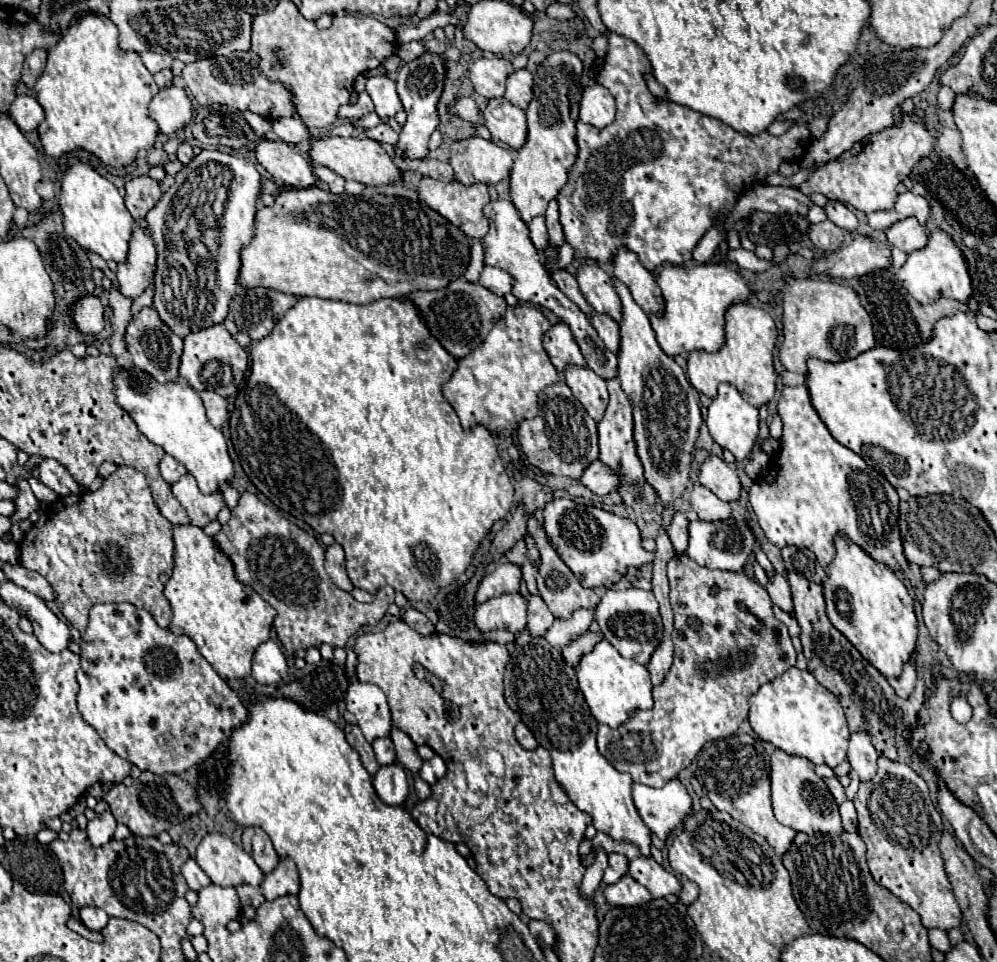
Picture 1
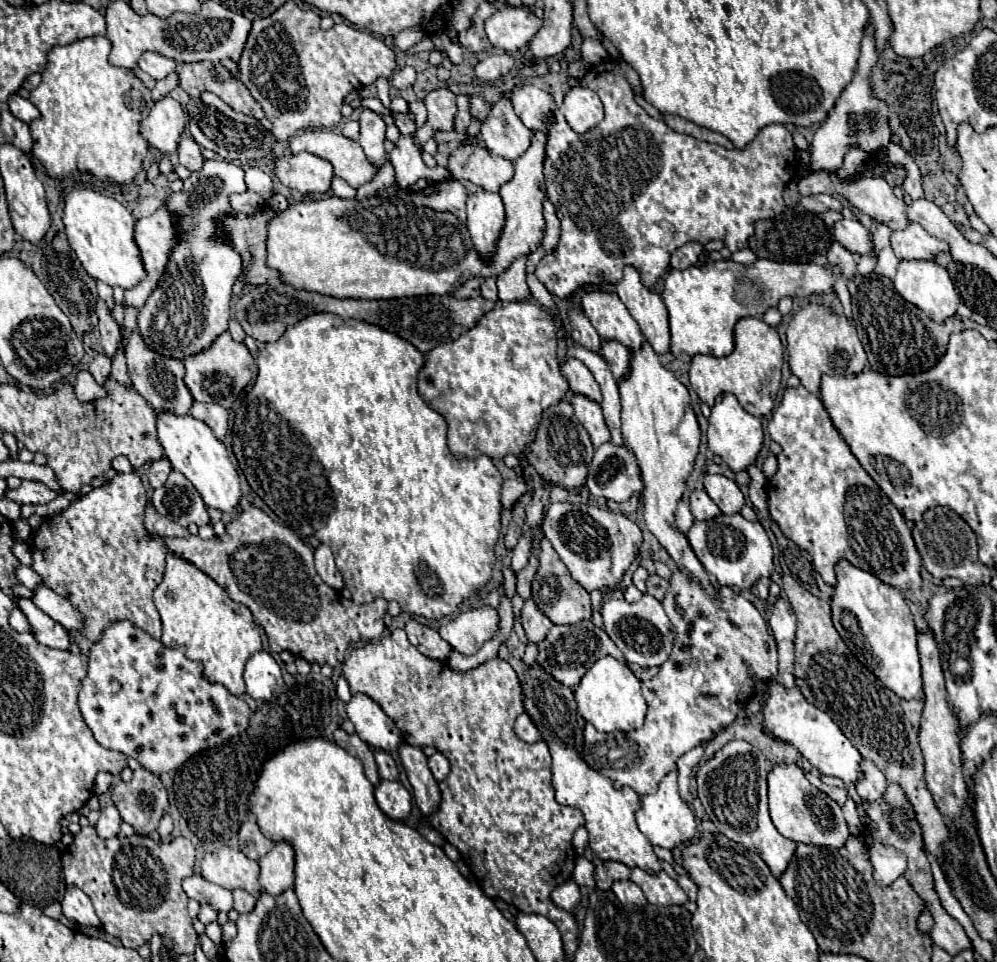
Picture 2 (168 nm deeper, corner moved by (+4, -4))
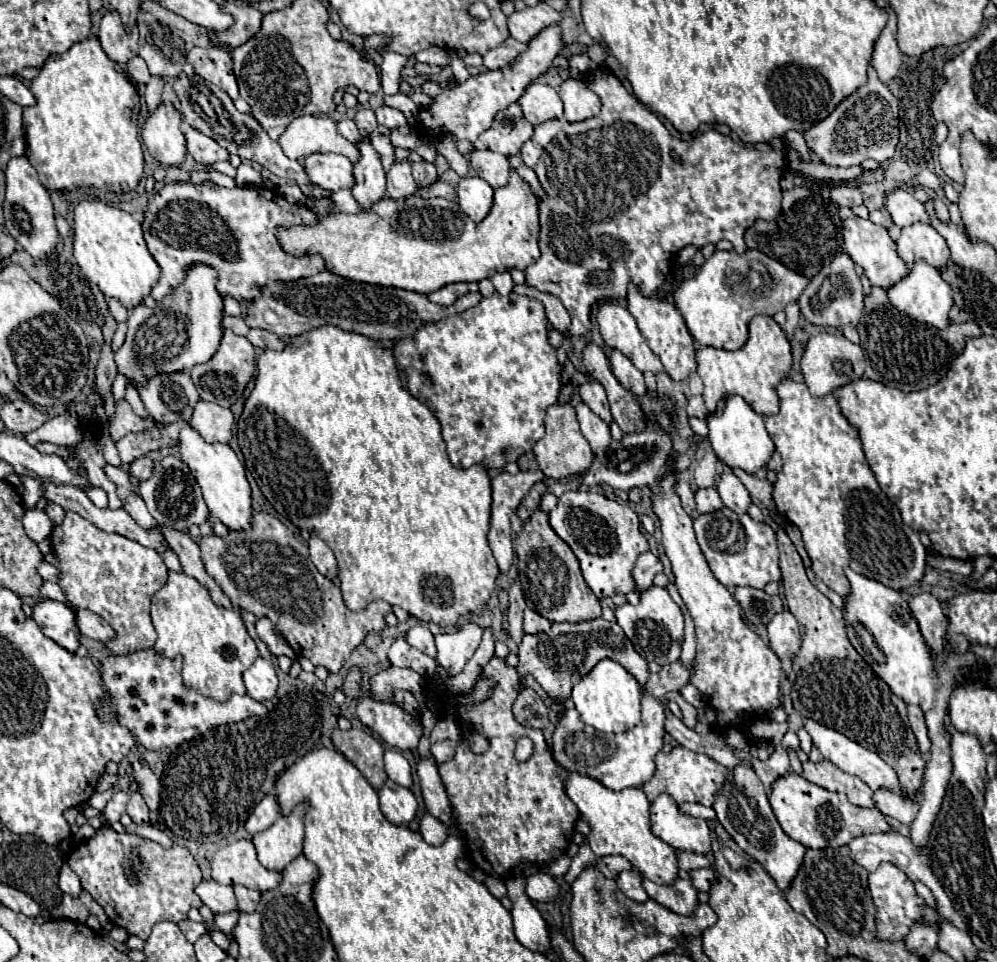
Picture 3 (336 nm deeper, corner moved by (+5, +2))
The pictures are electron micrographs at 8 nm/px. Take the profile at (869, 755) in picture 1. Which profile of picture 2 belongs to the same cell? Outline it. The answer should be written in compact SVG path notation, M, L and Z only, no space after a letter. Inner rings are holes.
M862 759L860 763L860 781L856 783L856 791L866 801L878 801L886 791L886 779L884 773L868 759Z

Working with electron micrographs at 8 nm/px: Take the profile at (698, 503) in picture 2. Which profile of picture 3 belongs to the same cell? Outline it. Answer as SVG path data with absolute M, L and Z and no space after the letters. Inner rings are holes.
M707 487L707 489L699 489L695 493L695 501L697 501L697 511L699 513L713 513L717 509L723 507L723 501L717 493L715 487Z

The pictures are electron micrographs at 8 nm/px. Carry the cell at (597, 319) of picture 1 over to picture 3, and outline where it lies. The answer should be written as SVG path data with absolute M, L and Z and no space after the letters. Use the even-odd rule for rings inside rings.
M611 351L611 371L613 375L617 377L617 381L627 389L631 391L635 397L641 397L647 387L645 387L645 381L643 381L643 373L619 351Z

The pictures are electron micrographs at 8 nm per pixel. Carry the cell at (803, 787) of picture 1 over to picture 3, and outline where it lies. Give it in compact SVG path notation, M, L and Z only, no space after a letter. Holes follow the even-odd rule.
M789 773L779 777L773 783L769 797L771 809L781 825L781 829L807 849L825 849L847 845L853 837L867 833L893 833L895 829L887 823L885 815L879 809L865 809L853 805L843 793L827 791L815 783L809 783L805 777Z

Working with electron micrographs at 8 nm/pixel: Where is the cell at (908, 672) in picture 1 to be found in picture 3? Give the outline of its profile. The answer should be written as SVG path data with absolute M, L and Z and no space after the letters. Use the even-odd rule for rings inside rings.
M907 705L907 713L909 713L909 725L917 737L917 745L919 745L919 751L923 755L923 759L929 757L929 751L931 751L931 741L929 741L929 735L927 735L927 725L925 725L925 717L923 717L923 711L919 705Z

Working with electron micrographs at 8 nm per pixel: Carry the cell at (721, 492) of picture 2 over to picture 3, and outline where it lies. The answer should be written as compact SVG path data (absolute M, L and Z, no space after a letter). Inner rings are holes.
M733 473L721 475L717 491L719 491L719 497L723 499L725 507L729 507L735 513L747 513L747 509L751 505L749 491L745 489L745 485Z

